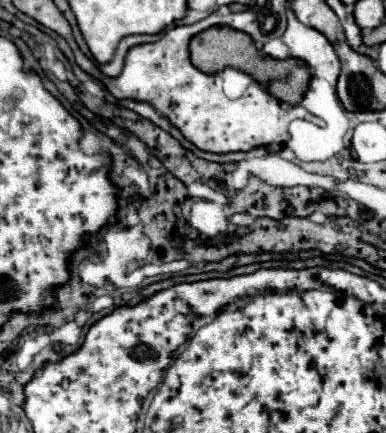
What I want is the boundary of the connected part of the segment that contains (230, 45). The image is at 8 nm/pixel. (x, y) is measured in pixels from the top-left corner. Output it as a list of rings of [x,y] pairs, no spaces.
[[[212,26],[212,28],[196,34],[190,42],[190,58],[192,58],[192,64],[206,74],[216,74],[228,66],[242,70],[242,72],[250,74],[258,84],[262,84],[280,102],[288,102],[288,104],[300,104],[304,98],[304,92],[308,90],[308,82],[310,82],[310,70],[302,60],[268,58],[254,46],[254,42],[248,34],[228,28],[228,26]]]

